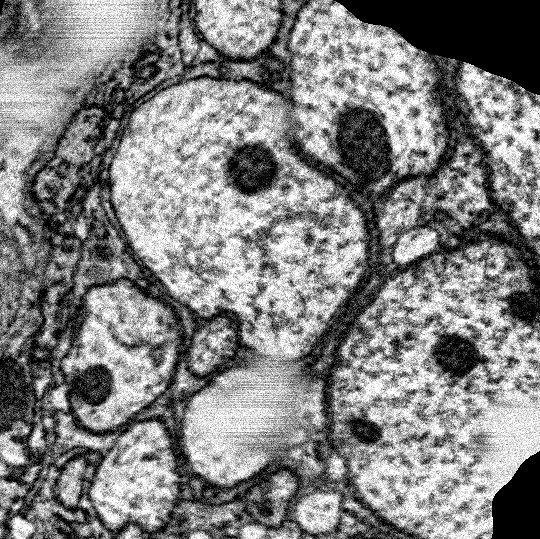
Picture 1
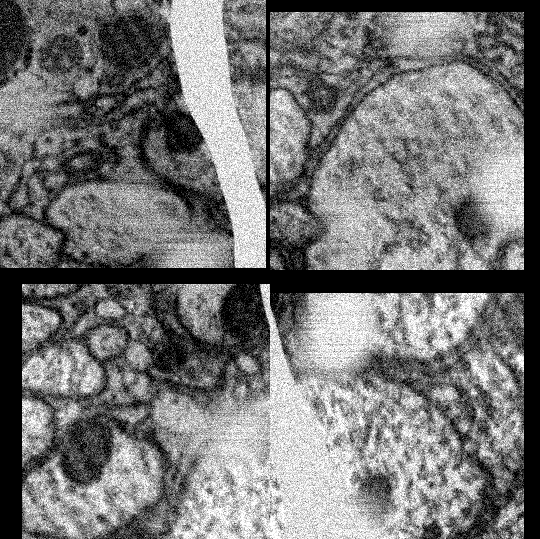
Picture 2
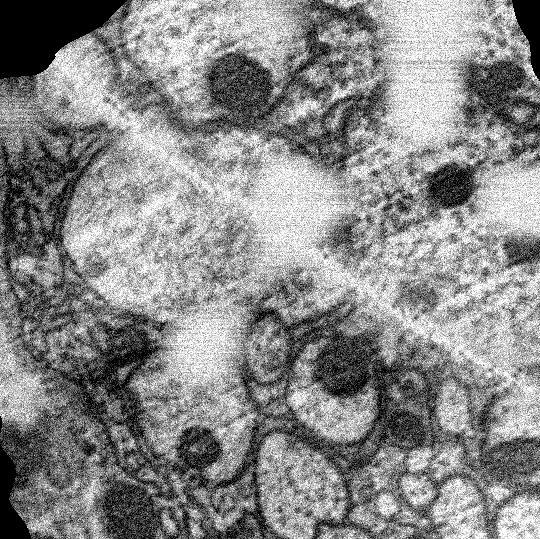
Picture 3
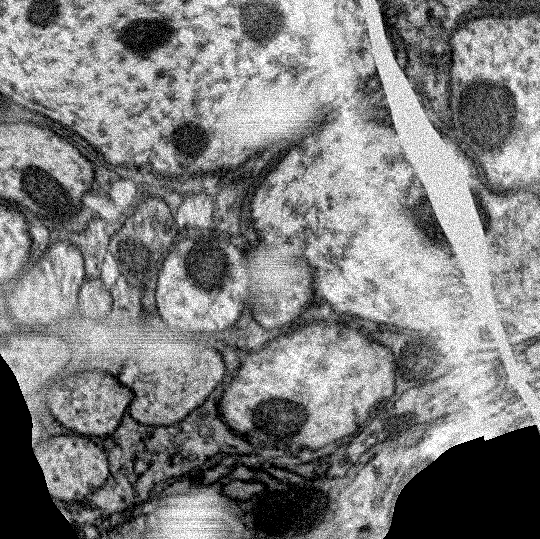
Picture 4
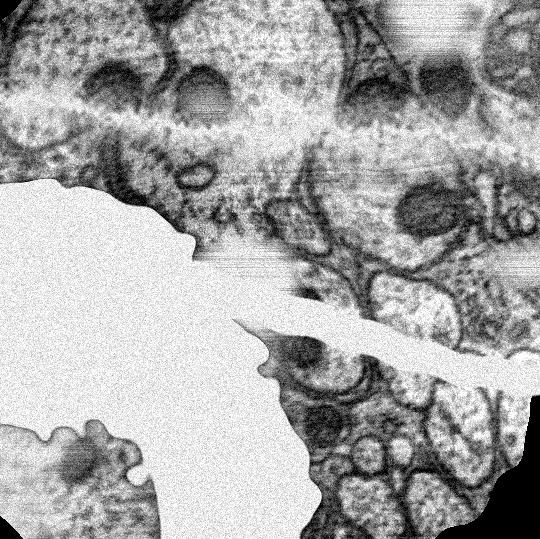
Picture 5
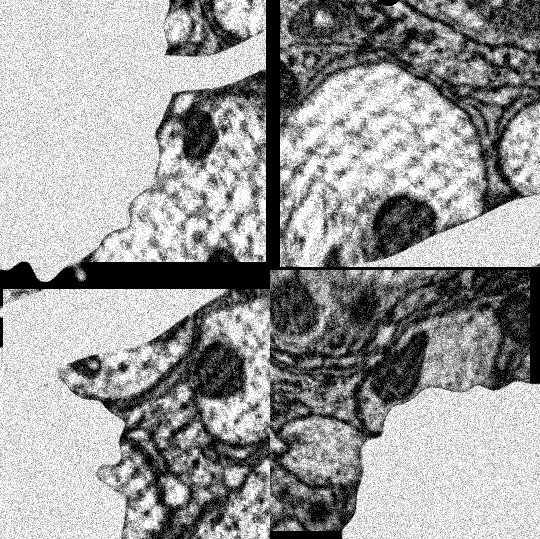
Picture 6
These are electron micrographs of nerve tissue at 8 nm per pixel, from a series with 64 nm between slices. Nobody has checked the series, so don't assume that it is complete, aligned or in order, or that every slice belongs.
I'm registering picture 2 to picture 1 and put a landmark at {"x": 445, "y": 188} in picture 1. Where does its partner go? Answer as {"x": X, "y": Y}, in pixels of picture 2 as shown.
{"x": 512, "y": 418}

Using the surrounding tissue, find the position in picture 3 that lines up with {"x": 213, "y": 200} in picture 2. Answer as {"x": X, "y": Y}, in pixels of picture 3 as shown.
{"x": 259, "y": 414}

